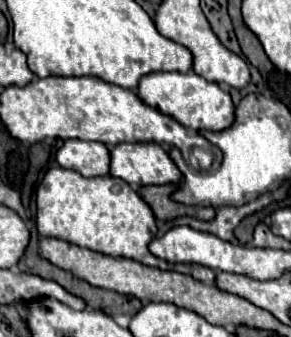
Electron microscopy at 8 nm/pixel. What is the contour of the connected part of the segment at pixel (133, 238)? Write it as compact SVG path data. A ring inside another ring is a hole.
M49 169L37 189L37 229L43 237L55 237L111 257L129 257L143 265L179 271L193 275L207 285L215 285L215 271L209 267L169 265L167 261L153 257L149 251L149 241L157 233L153 211L141 201L139 193L129 183L111 175L83 177L71 169Z

